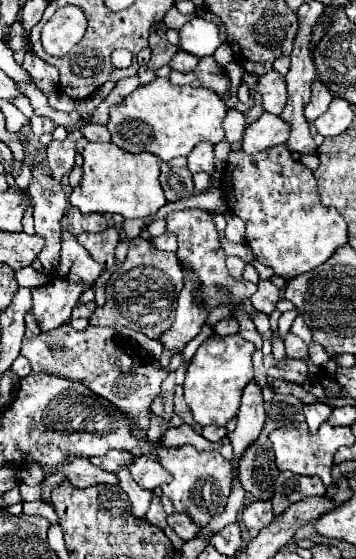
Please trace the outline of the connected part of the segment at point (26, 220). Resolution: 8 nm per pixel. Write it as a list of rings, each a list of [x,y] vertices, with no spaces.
[[[24,192],[24,194],[26,198],[28,199],[30,205],[28,209],[26,210],[26,212],[24,213],[24,216],[22,219],[23,231],[29,235],[34,235],[35,230],[34,230],[34,222],[33,222],[33,216],[32,216],[34,203],[32,198],[27,192]]]

